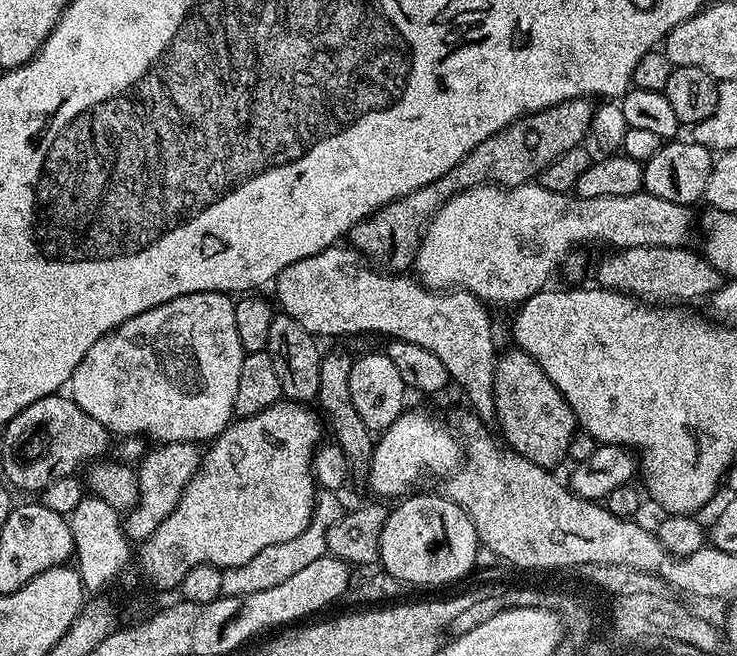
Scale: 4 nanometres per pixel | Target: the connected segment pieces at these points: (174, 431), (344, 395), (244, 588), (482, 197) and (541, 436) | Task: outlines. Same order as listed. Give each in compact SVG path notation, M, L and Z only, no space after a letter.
M199 292L198 294L186 294L174 298L170 302L162 302L126 322L122 322L113 332L108 332L90 350L86 352L86 358L78 362L78 370L74 370L70 381L70 395L72 401L90 418L98 418L102 426L106 426L109 433L120 435L120 438L139 437L156 440L160 444L173 444L174 442L211 442L224 433L225 428L234 419L234 397L238 394L238 374L242 374L242 362L245 358L245 350L242 342L238 342L238 326L234 323L234 310L236 305L231 295L223 292Z
M342 352L325 353L321 357L319 370L319 394L317 403L321 404L327 416L332 419L333 439L343 453L347 456L349 475L351 481L360 492L367 493L370 490L368 478L370 466L372 465L375 439L358 416L358 410L354 407L354 402L350 400L350 370L352 369L353 357Z
M321 491L316 497L316 509L312 515L310 526L298 534L298 538L290 538L290 542L282 542L278 546L270 546L262 550L262 554L254 554L250 562L237 568L223 569L222 590L225 596L238 596L243 593L266 590L286 578L290 578L296 571L314 562L319 556L325 555L328 547L328 531L338 518L343 516L346 508L340 505L341 497L335 492Z
M529 182L519 184L513 188L502 188L498 184L479 184L476 188L468 188L465 192L460 192L456 196L451 196L449 200L433 214L432 219L428 221L428 227L424 230L424 235L420 237L420 248L416 252L414 261L414 272L421 284L425 288L433 290L463 290L472 292L479 300L487 302L489 305L512 304L519 306L524 301L529 300L535 292L541 291L544 284L552 276L556 264L563 265L567 261L570 253L579 244L592 244L597 240L600 244L612 244L613 249L637 248L638 246L658 246L659 248L679 248L685 243L688 236L688 212L689 205L679 204L678 202L666 202L666 198L654 198L654 194L643 190L634 194L626 194L622 198L582 198L575 194L566 192L555 192L546 190L538 182Z
M511 351L505 356L503 353L497 359L494 386L492 387L492 397L496 407L495 421L500 422L500 430L504 434L503 443L522 458L529 459L530 462L536 463L540 467L555 469L556 465L567 459L570 440L578 430L576 416L564 396L557 390L556 384L550 382L550 378L542 370L542 366L538 366L534 357L528 352Z

